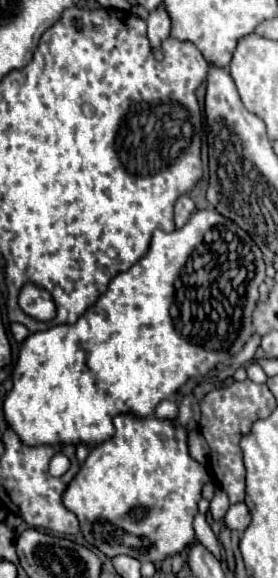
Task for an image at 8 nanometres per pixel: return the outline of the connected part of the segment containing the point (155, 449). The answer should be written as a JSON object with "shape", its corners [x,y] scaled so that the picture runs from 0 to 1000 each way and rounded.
{"shape":[[[428,716],[414,727],[414,754],[349,768],[291,813],[227,855],[227,872],[291,907],[291,924],[313,941],[406,965],[457,958],[500,972],[579,972],[601,962],[658,955],[694,934],[694,896],[723,865],[730,841],[759,830],[752,817],[680,789],[676,744],[612,725],[493,723],[486,716]]]}

